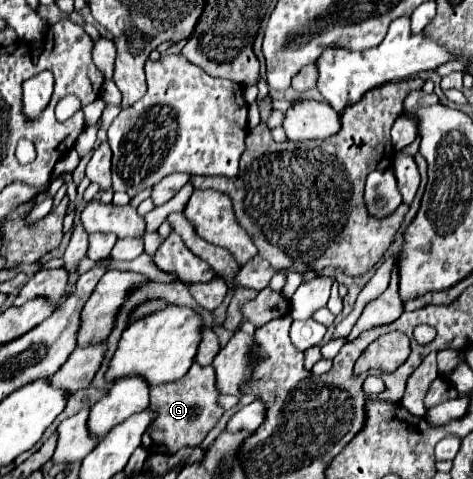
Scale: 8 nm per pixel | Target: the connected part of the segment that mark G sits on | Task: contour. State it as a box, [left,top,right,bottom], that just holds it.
[143,361,223,453]

